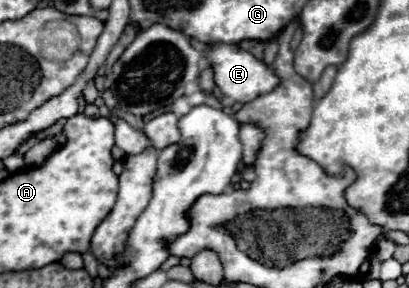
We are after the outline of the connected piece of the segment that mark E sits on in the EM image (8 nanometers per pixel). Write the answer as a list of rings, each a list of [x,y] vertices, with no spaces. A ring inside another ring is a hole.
[[[216,43],[214,49],[210,49],[210,53],[206,55],[206,59],[214,67],[214,81],[216,81],[216,85],[232,101],[250,103],[256,97],[266,95],[266,93],[274,91],[280,85],[280,77],[276,75],[276,71],[272,69],[272,65],[264,63],[262,59],[256,59],[252,53],[240,49],[238,45],[226,45],[226,43],[218,45]]]

